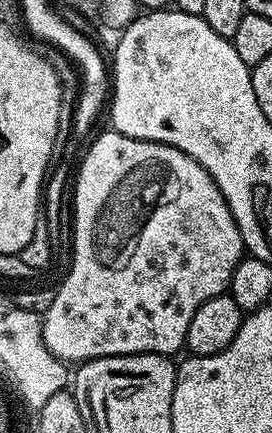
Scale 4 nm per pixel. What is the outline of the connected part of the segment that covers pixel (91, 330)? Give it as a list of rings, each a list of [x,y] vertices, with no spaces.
[[[107,128],[98,139],[96,138],[89,143],[91,146],[87,148],[86,155],[82,158],[82,167],[76,170],[76,181],[72,186],[74,260],[71,265],[74,272],[70,275],[66,288],[58,295],[58,300],[48,302],[45,307],[46,312],[44,311],[41,315],[44,344],[52,352],[52,356],[58,357],[60,361],[67,364],[81,364],[91,362],[94,358],[107,358],[117,354],[174,356],[178,349],[181,351],[186,345],[188,324],[192,324],[192,316],[196,316],[196,308],[200,308],[200,304],[208,304],[208,300],[229,291],[232,276],[244,257],[240,228],[220,188],[214,183],[210,173],[192,156],[159,142],[145,142],[139,138],[129,138],[113,128]]]

